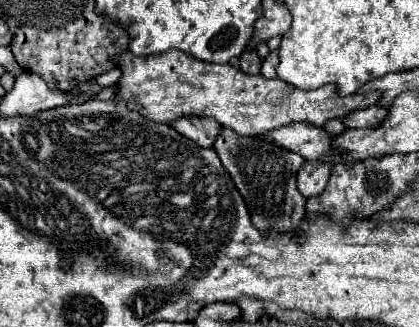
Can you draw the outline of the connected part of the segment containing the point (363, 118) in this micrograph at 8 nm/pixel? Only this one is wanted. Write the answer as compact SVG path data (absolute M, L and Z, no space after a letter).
M371 105L367 109L361 109L361 111L353 111L349 113L343 123L345 127L361 127L361 129L375 129L379 127L385 119L387 119L387 109L383 107L377 107L377 105Z

